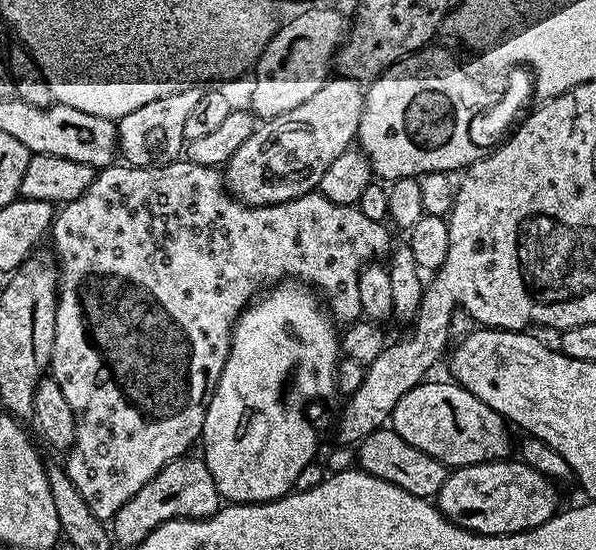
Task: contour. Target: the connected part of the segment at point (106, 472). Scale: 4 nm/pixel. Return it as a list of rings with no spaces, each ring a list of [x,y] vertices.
[[[180,158],[171,164],[156,168],[132,168],[112,166],[98,169],[93,186],[85,190],[81,198],[62,205],[58,209],[55,223],[49,233],[49,244],[55,247],[54,259],[59,270],[59,301],[57,302],[57,330],[53,338],[53,354],[49,369],[50,379],[57,382],[62,394],[69,402],[76,418],[75,443],[66,453],[65,467],[73,486],[85,498],[89,510],[104,522],[114,521],[117,510],[156,476],[169,462],[178,460],[192,451],[191,443],[203,434],[205,410],[215,393],[221,370],[225,370],[227,355],[231,349],[231,331],[243,309],[256,299],[262,284],[270,285],[280,278],[297,280],[310,286],[325,301],[330,315],[340,325],[356,323],[361,316],[361,300],[358,297],[358,278],[363,268],[378,261],[378,256],[386,257],[393,247],[393,239],[387,233],[386,223],[378,224],[365,218],[357,206],[329,202],[319,191],[310,192],[289,202],[257,206],[242,204],[230,195],[225,187],[225,176],[219,168],[197,166],[192,160]]]

